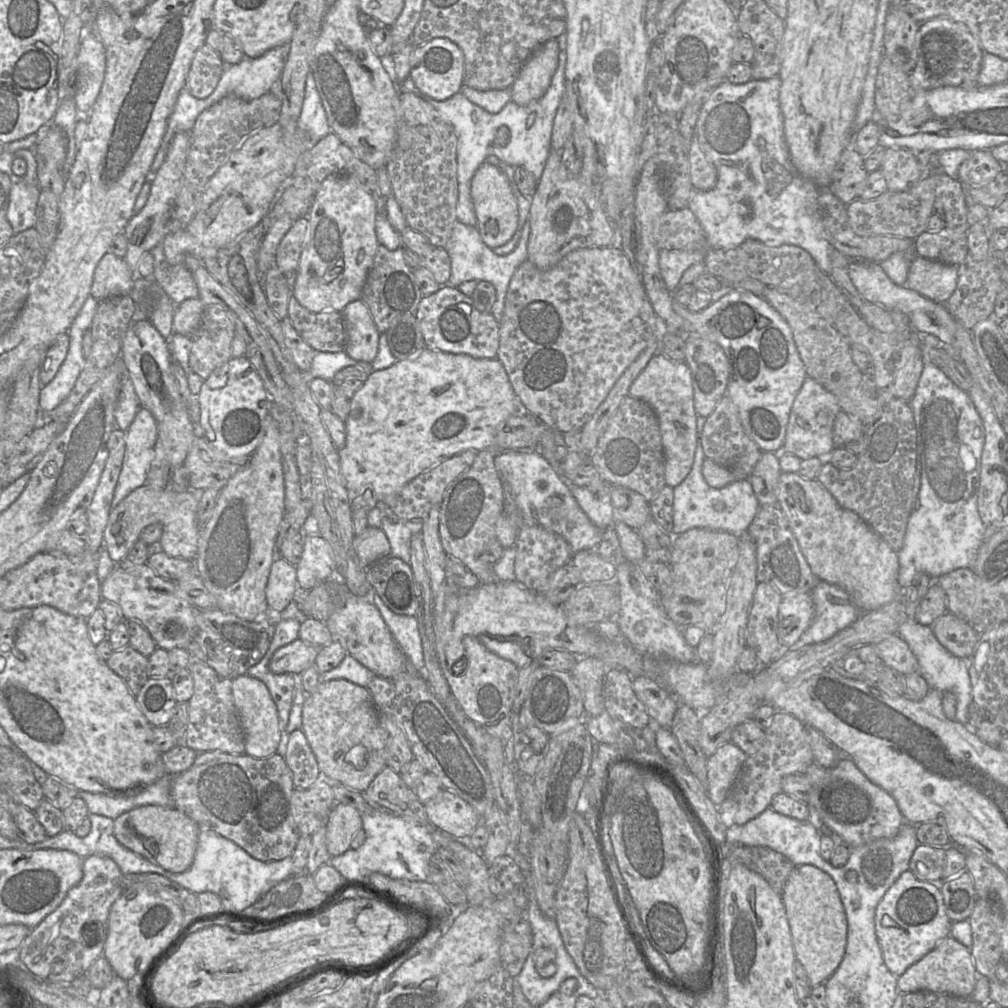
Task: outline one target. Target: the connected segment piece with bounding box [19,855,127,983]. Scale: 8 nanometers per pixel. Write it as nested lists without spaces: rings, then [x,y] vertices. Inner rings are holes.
[[[91,855],[84,858],[81,881],[69,889],[61,904],[22,941],[19,946],[21,962],[34,976],[51,982],[71,983],[83,975],[103,954],[110,907],[126,888],[127,877],[110,857]],[[55,962],[64,964],[61,973],[52,971]]]

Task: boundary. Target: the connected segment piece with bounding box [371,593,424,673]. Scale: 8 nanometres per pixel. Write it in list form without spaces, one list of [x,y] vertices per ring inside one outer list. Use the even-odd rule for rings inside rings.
[[[371,593],[371,602],[379,610],[412,668],[421,673],[424,669],[424,655],[416,616],[404,616],[392,612],[375,593]]]

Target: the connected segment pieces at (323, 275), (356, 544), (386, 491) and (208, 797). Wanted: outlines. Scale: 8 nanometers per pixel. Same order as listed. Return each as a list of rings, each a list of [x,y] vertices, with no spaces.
[[[332,174],[320,185],[307,214],[309,227],[304,244],[295,283],[295,297],[307,310],[319,313],[325,310],[343,312],[344,308],[355,300],[360,300],[369,270],[379,246],[375,221],[378,214],[377,197],[355,177],[344,174]]]
[[[368,527],[363,534],[354,537],[353,547],[365,569],[391,555],[390,543],[381,528]]]
[[[425,348],[413,358],[397,361],[387,369],[374,371],[368,376],[362,387],[350,400],[349,415],[344,422],[346,444],[344,448],[338,451],[341,473],[345,480],[345,487],[348,491],[349,499],[352,501],[355,497],[362,494],[364,490],[369,488],[374,491],[379,504],[390,495],[398,492],[414,478],[450,457],[466,450],[481,451],[493,449],[498,426],[512,415],[524,415],[527,413],[528,411],[512,388],[504,366],[497,358],[478,359],[466,354],[451,354]]]
[[[203,752],[197,754],[193,765],[189,769],[173,777],[171,781],[170,795],[173,807],[185,813],[188,817],[194,820],[198,824],[199,828],[207,828],[212,830],[220,836],[231,840],[240,846],[253,858],[263,862],[270,862],[290,857],[300,837],[299,830],[292,816],[290,805],[290,799],[294,789],[295,787],[292,780],[292,772],[286,764],[284,756],[277,753],[271,755],[270,757],[254,758],[245,753],[242,755],[230,755],[223,752]]]

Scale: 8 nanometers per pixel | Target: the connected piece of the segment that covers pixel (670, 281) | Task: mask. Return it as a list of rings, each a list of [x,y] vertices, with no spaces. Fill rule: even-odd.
[[[661,249],[659,267],[668,290],[674,292],[684,272],[693,264],[703,262],[704,256],[703,251]]]

